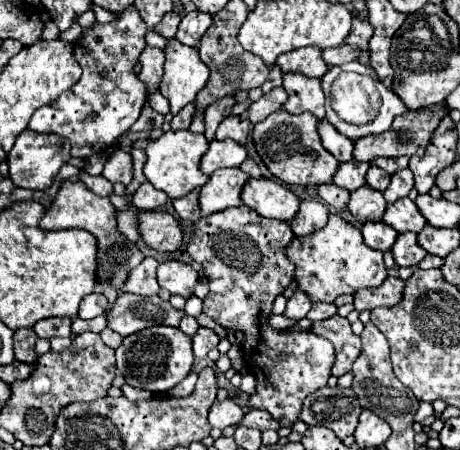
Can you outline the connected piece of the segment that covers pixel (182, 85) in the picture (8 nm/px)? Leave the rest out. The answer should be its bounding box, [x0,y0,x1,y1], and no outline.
[160,38,208,116]

